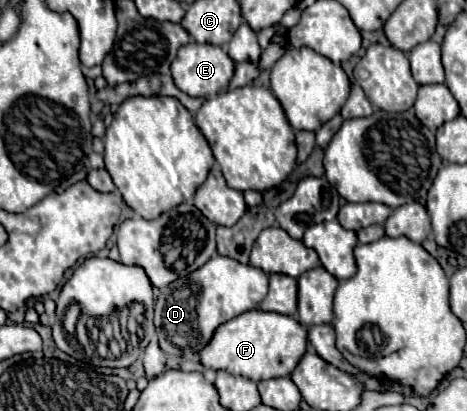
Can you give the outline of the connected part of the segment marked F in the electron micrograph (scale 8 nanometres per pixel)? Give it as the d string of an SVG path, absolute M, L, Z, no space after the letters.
M255 308L221 324L213 340L201 350L201 362L207 368L229 370L231 374L239 374L255 382L289 376L301 356L307 352L309 342L305 342L305 330L307 328L301 326L293 316L273 314Z

